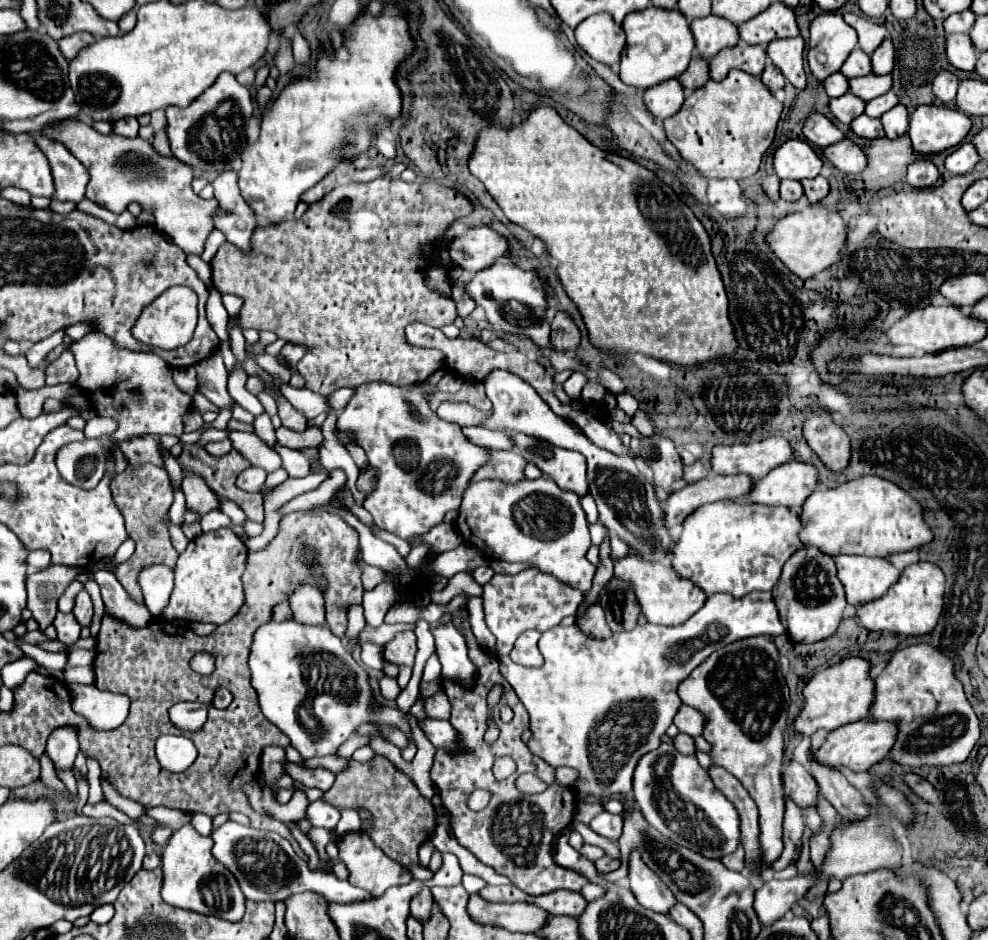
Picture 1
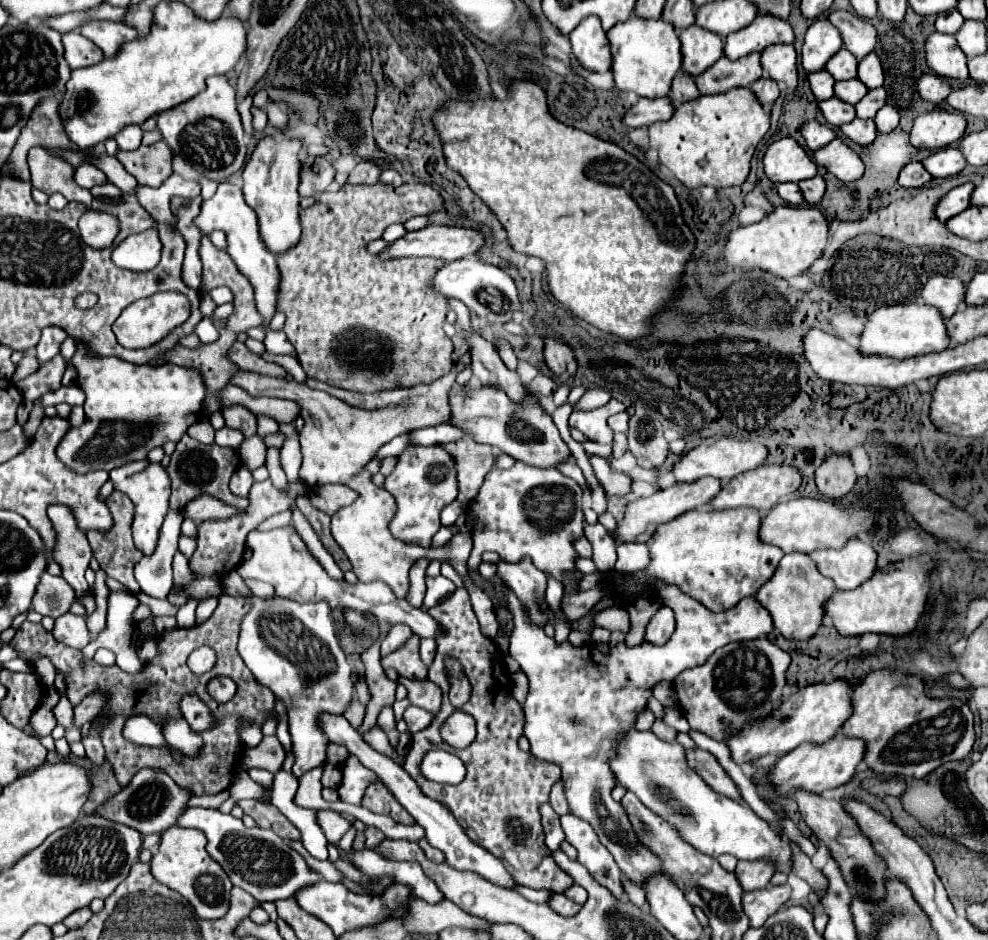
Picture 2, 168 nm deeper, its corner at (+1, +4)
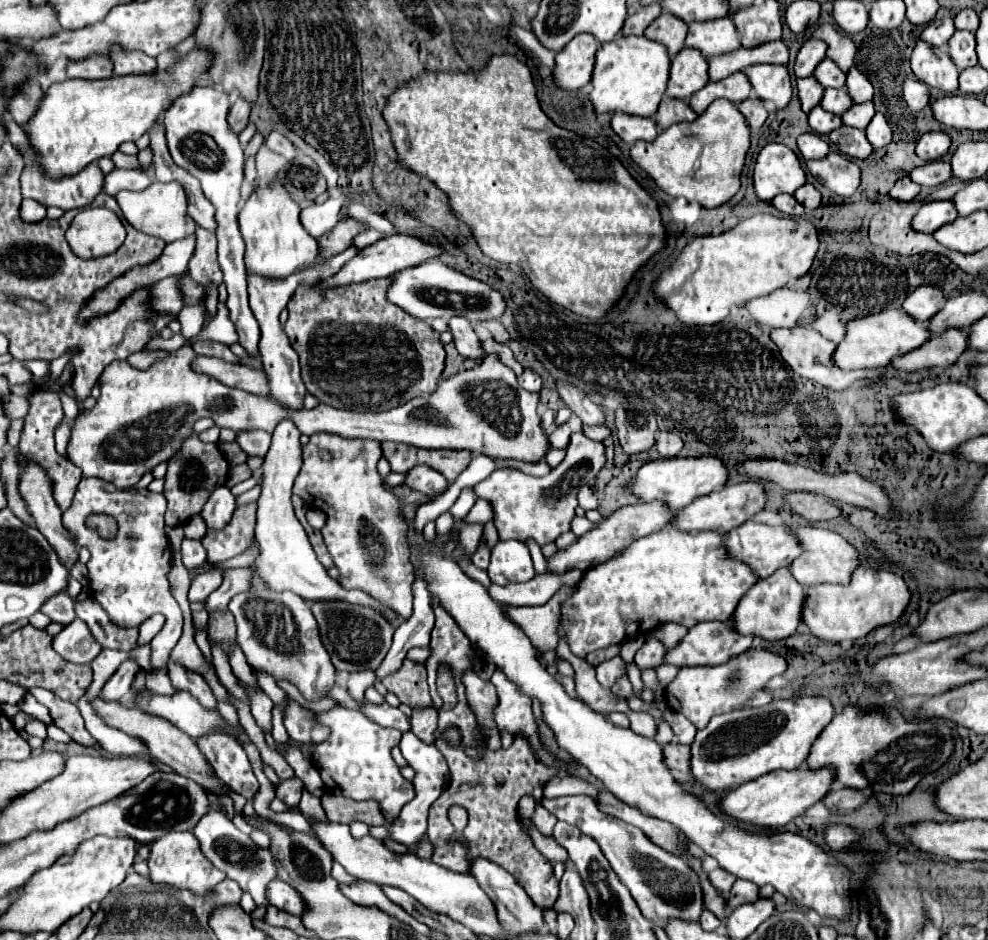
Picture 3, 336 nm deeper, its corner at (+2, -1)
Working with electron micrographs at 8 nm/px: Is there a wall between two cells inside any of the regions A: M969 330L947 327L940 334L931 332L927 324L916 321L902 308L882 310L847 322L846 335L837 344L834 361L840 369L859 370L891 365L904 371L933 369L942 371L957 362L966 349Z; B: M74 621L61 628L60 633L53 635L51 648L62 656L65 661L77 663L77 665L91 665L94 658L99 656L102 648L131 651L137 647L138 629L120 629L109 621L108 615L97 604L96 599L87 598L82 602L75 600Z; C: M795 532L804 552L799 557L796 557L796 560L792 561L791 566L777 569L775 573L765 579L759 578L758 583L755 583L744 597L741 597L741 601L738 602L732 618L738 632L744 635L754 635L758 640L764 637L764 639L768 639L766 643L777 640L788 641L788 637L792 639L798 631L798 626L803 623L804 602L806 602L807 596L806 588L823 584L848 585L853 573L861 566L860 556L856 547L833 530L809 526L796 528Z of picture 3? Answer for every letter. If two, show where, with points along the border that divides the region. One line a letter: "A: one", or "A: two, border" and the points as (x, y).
A: two, border (934, 333), (919, 347), (914, 348), (905, 355), (896, 357), (891, 364)
B: two, border (76, 618), (79, 618), (86, 625), (101, 648)
C: two, border (791, 566), (791, 574), (805, 588)

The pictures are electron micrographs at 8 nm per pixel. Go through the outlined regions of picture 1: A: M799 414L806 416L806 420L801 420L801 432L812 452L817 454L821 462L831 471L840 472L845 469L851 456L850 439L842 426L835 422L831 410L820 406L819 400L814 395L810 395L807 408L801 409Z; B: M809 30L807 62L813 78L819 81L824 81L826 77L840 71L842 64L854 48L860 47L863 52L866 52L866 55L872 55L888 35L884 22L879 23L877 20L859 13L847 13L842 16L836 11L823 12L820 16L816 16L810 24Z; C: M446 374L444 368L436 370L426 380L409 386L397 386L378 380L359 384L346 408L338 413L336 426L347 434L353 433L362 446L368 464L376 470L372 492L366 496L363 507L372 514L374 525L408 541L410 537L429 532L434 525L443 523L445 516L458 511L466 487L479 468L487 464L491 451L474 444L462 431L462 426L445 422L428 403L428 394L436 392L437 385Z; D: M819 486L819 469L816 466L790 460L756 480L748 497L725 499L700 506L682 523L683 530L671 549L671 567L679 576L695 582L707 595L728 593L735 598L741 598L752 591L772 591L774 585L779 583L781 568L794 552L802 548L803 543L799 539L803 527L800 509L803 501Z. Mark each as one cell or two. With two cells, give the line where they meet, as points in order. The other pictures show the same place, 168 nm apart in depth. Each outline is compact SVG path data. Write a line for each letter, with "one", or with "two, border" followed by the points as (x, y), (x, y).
A: one
B: two, border (843, 16), (843, 19), (857, 34), (857, 46)
C: one
D: two, border (748, 497), (747, 499), (751, 502), (765, 503), (768, 506), (792, 506), (799, 510)

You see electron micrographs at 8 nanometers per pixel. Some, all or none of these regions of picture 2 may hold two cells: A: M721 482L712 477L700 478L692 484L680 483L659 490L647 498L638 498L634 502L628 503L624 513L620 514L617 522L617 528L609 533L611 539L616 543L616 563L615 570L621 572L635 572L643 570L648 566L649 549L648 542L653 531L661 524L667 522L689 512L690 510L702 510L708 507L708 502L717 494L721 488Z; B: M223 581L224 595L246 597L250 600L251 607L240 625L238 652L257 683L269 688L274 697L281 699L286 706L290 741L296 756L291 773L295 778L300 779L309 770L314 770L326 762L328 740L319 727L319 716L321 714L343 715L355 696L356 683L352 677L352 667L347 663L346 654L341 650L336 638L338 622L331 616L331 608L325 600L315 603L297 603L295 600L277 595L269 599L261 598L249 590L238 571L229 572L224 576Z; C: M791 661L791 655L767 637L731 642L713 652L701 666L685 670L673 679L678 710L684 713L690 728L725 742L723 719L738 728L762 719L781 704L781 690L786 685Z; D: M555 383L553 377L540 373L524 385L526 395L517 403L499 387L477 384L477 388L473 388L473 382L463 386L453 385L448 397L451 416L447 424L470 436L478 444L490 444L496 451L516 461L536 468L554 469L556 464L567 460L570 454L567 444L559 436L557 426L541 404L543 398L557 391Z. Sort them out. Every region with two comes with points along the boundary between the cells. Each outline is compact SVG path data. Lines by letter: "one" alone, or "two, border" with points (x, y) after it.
A: two, border (647, 542), (629, 542), (617, 546)
B: one
C: one
D: one

